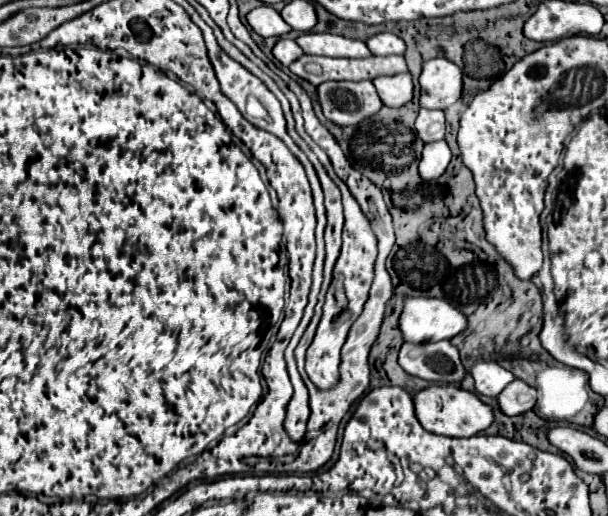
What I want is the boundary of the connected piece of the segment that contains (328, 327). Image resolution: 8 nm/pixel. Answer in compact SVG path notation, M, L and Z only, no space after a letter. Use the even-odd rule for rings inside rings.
M342 191L342 203L344 203L344 231L342 231L342 251L340 257L334 265L332 273L332 283L326 293L326 303L324 303L324 313L318 325L318 331L314 335L312 345L306 351L306 373L310 381L320 389L328 391L332 389L338 379L340 379L340 349L346 341L346 333L358 313L362 313L362 305L368 297L368 289L372 283L372 269L376 261L376 237L370 229L368 219L362 215L356 199L352 197L350 191Z

